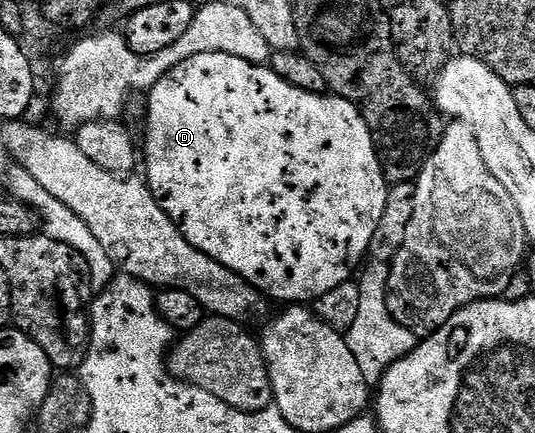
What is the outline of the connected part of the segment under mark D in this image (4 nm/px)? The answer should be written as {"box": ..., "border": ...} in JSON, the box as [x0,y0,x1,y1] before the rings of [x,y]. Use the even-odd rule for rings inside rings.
{"box":[144,54,390,304],"border":[[[200,54],[183,60],[183,64],[160,78],[147,91],[147,98],[149,115],[145,118],[144,177],[163,212],[167,212],[167,216],[180,228],[182,236],[196,250],[231,268],[231,272],[247,280],[262,295],[285,302],[281,304],[316,303],[317,298],[323,296],[323,292],[331,292],[331,288],[339,288],[339,284],[354,277],[355,271],[362,265],[361,257],[369,254],[371,236],[375,236],[375,228],[379,228],[383,204],[387,204],[390,191],[377,159],[377,147],[373,144],[371,132],[355,104],[329,92],[312,94],[310,90],[300,90],[297,86],[287,84],[287,80],[280,78],[268,65],[248,62],[230,54]]]}

